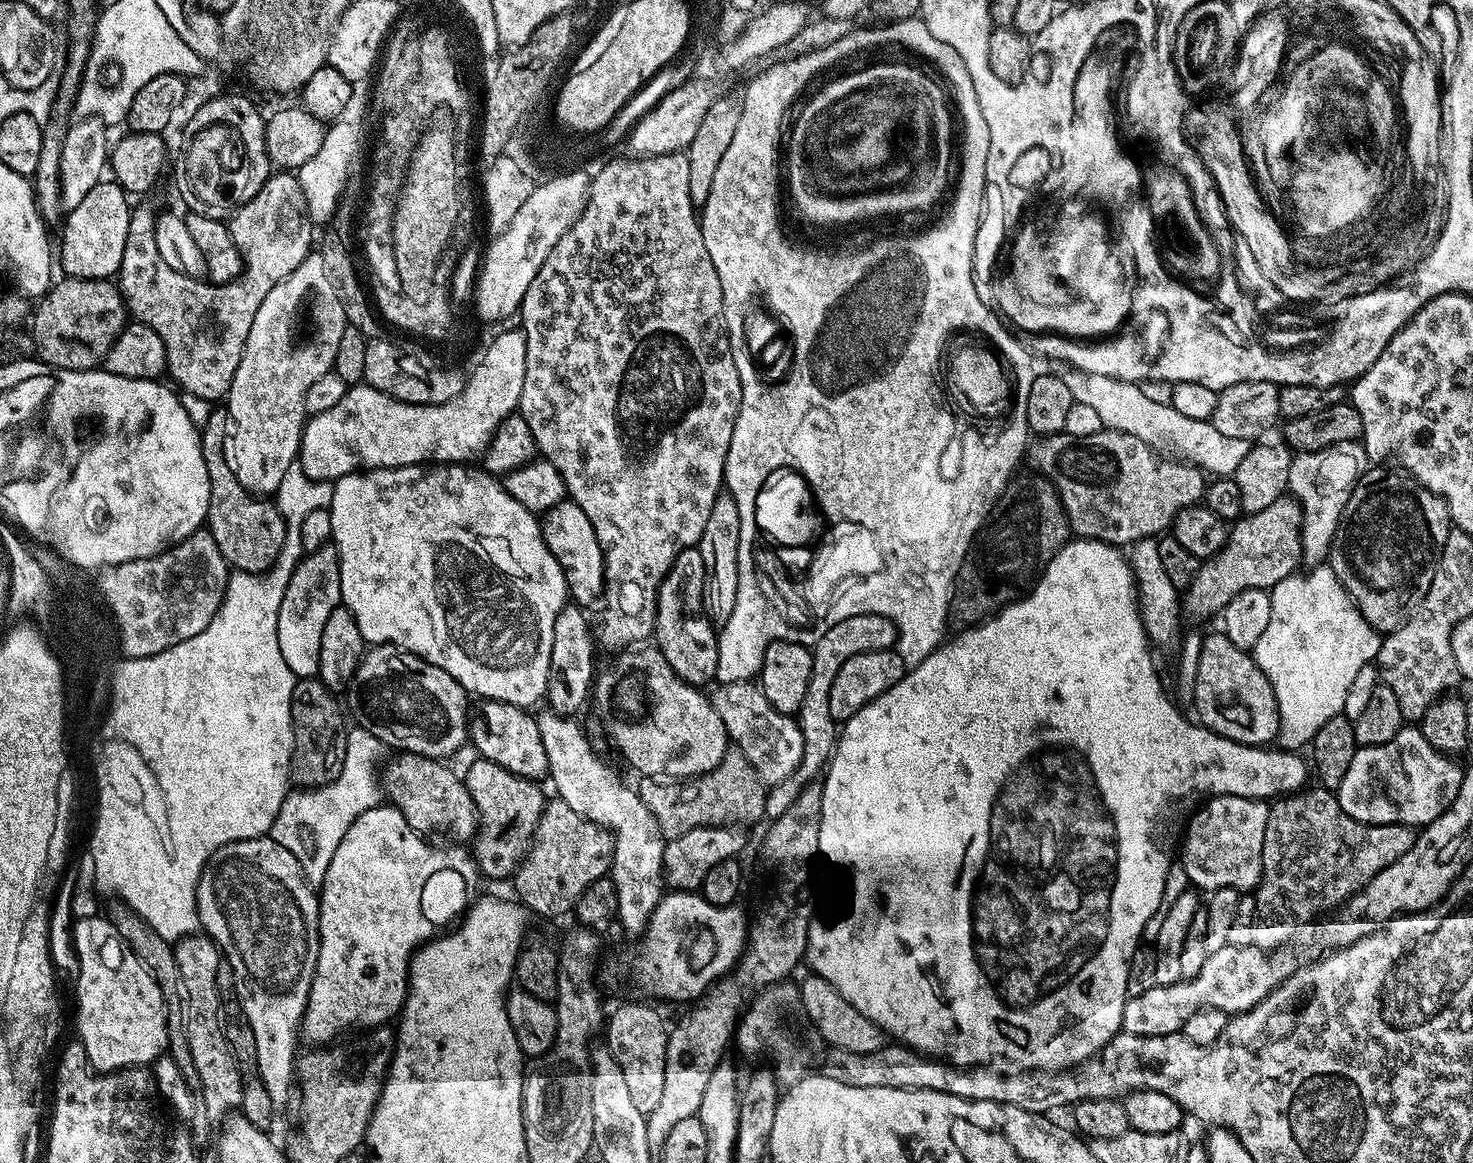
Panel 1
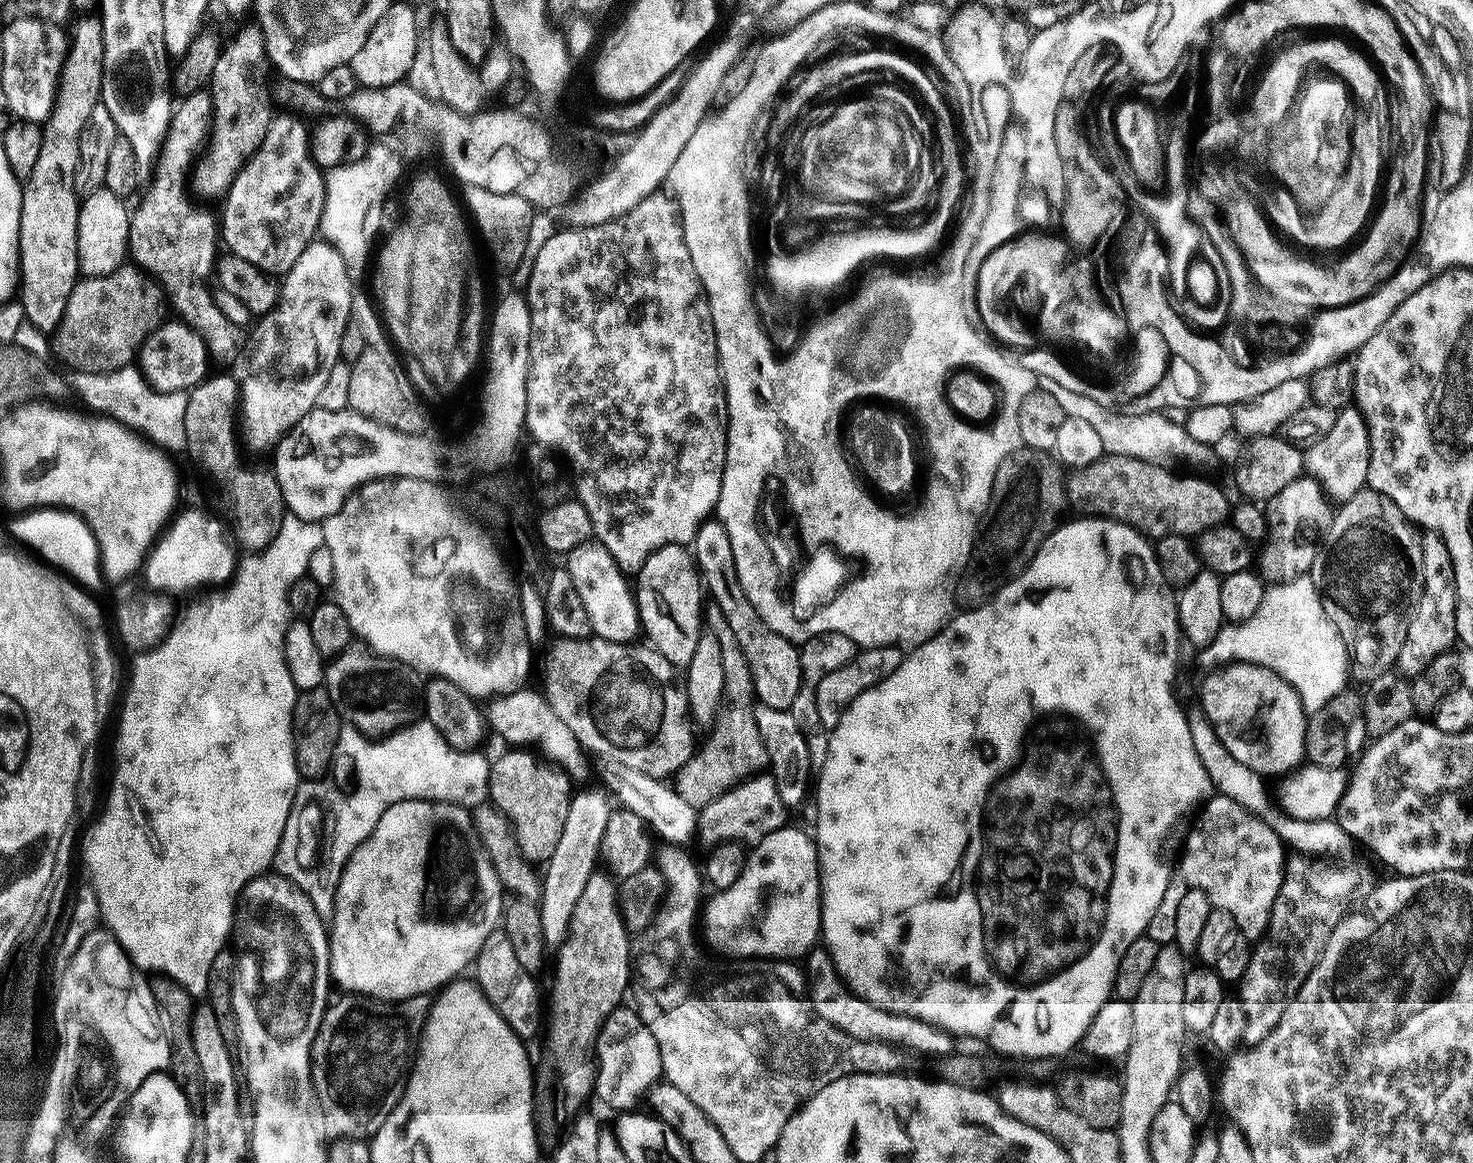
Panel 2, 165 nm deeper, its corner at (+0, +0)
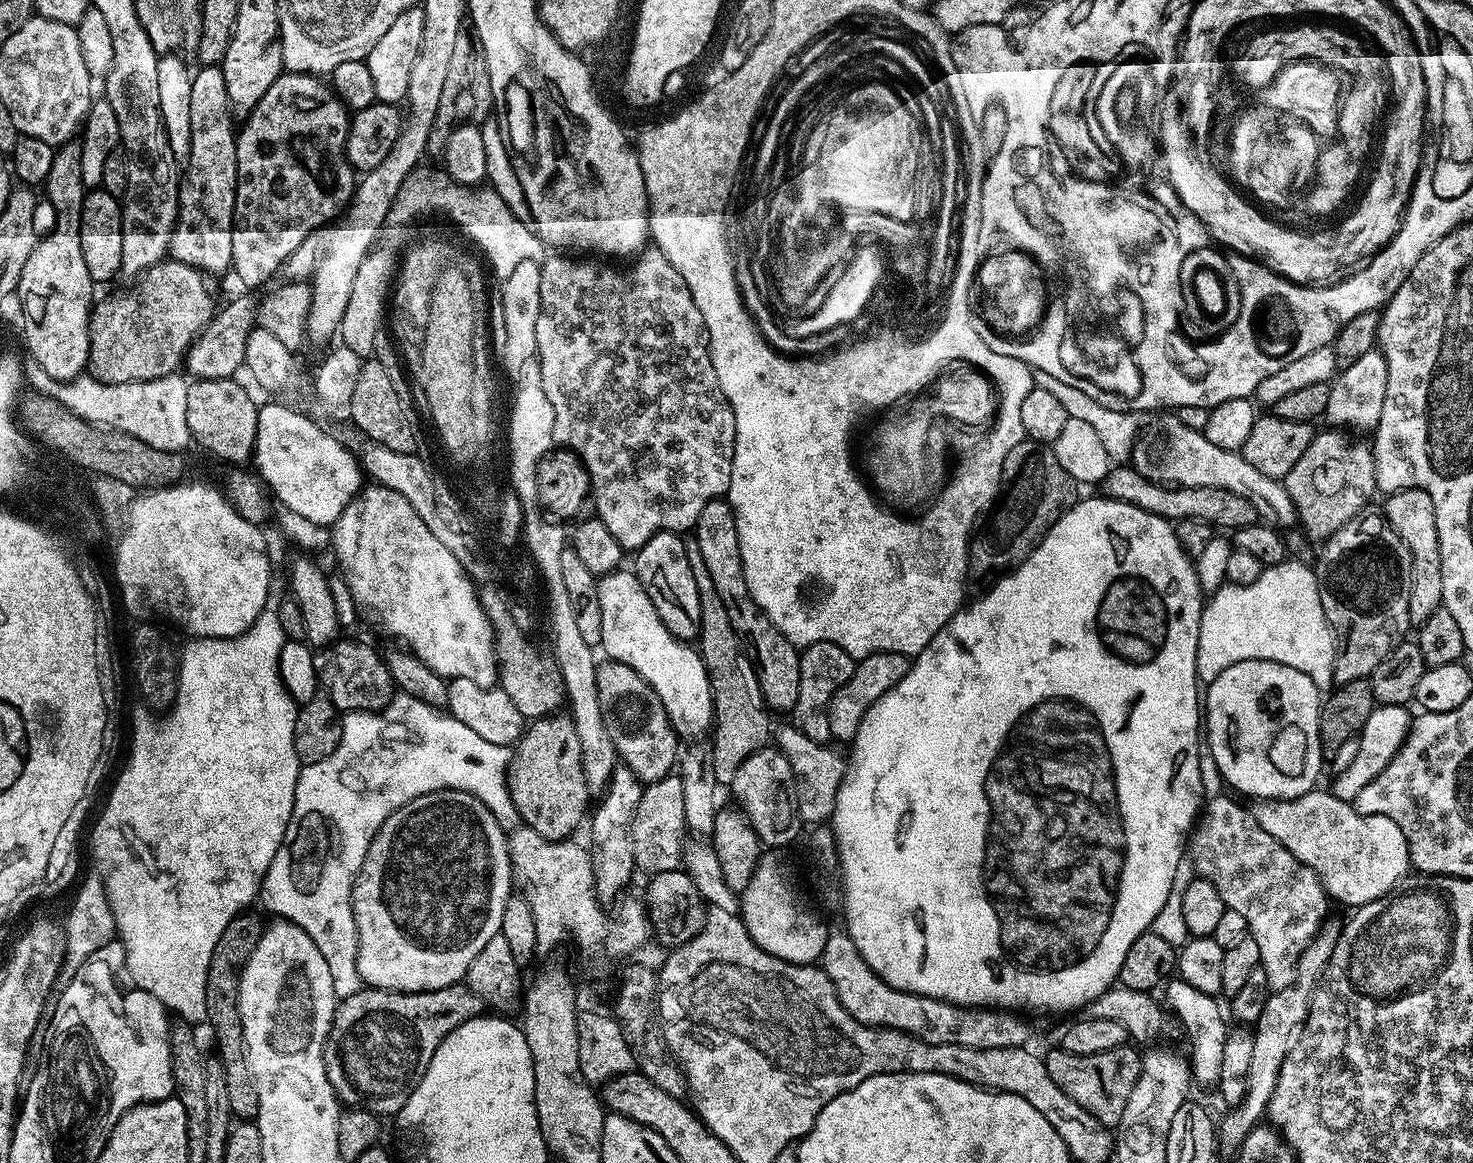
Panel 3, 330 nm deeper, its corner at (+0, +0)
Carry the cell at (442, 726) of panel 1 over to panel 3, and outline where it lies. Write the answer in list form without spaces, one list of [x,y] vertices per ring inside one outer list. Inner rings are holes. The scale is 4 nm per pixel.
[[[344,638],[336,641],[325,652],[327,653],[323,658],[320,658],[320,678],[323,683],[326,682],[327,695],[341,712],[380,711],[392,701],[396,695],[395,680],[383,660],[380,650],[377,651],[370,644]]]

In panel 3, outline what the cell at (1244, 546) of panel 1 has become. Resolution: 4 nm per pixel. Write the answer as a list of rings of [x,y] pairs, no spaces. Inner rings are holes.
[[[1348,430],[1317,431],[1306,454],[1294,462],[1294,470],[1282,478],[1284,489],[1296,506],[1298,522],[1317,542],[1323,542],[1350,518],[1369,507],[1368,499],[1377,495],[1376,460],[1371,447]]]

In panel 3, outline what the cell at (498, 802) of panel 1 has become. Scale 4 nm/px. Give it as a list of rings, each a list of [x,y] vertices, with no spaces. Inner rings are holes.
[[[549,714],[547,716],[541,717],[540,719],[533,719],[531,723],[525,727],[518,743],[515,745],[514,755],[511,757],[510,767],[508,769],[508,789],[512,795],[514,806],[520,814],[521,821],[523,821],[527,827],[533,828],[533,830],[537,831],[538,834],[542,836],[542,838],[546,840],[553,839],[559,841],[569,839],[569,837],[573,835],[571,832],[574,831],[575,828],[583,822],[583,820],[585,823],[586,817],[590,812],[590,804],[588,808],[588,798],[590,798],[590,791],[587,786],[587,780],[584,777],[582,764],[582,742],[578,738],[578,733],[575,729],[575,722],[573,722],[571,715],[562,715],[563,714]]]

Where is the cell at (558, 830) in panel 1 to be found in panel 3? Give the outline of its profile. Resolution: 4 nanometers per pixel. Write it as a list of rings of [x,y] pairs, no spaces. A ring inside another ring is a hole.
[[[673,774],[651,781],[638,802],[638,810],[632,823],[632,845],[637,869],[645,868],[648,874],[679,869],[685,859],[684,834],[686,835],[687,827],[681,777]]]

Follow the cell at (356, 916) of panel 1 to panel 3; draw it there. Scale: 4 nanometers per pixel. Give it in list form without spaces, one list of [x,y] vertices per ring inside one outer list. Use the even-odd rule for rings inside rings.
[[[431,792],[425,796],[414,798],[406,806],[402,806],[394,814],[390,814],[390,818],[386,818],[386,822],[378,830],[378,834],[373,838],[370,850],[364,859],[364,865],[360,867],[360,875],[357,876],[355,884],[352,886],[352,899],[350,901],[350,915],[354,921],[354,935],[356,938],[356,965],[358,966],[358,974],[361,981],[369,988],[385,988],[387,992],[433,992],[439,988],[449,988],[452,984],[460,984],[462,978],[468,975],[468,961],[478,958],[478,950],[482,950],[482,946],[486,942],[490,942],[492,936],[500,935],[500,911],[504,909],[504,901],[506,892],[500,889],[500,880],[496,877],[497,861],[494,859],[494,848],[490,843],[490,828],[484,825],[484,816],[489,815],[488,807],[486,807],[477,796],[472,796],[469,792]]]

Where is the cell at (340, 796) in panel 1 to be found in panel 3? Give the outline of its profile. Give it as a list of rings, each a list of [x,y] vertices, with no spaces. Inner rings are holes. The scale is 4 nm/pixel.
[[[396,694],[380,711],[345,711],[342,716],[342,738],[338,750],[330,758],[313,764],[304,764],[296,783],[294,810],[274,862],[264,876],[263,895],[268,895],[268,908],[279,917],[300,925],[322,950],[334,978],[337,997],[343,998],[360,991],[362,981],[356,965],[355,935],[340,936],[344,928],[351,929],[354,921],[350,915],[352,886],[360,875],[366,854],[378,830],[402,806],[414,798],[431,792],[469,792],[488,807],[501,829],[515,829],[521,823],[518,810],[508,789],[510,752],[503,744],[486,742],[478,738],[470,726],[455,720],[447,711],[433,708],[416,696]]]

